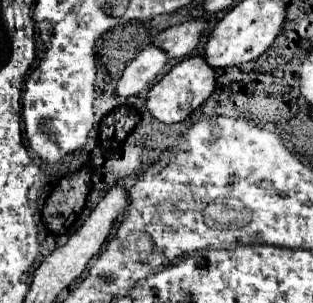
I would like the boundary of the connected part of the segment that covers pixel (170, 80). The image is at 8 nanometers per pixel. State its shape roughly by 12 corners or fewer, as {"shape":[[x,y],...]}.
{"shape":[[204,57],[176,63],[144,107],[160,123],[180,123],[214,91]]}

